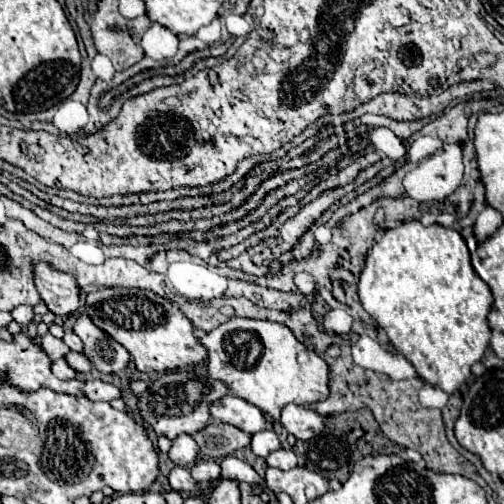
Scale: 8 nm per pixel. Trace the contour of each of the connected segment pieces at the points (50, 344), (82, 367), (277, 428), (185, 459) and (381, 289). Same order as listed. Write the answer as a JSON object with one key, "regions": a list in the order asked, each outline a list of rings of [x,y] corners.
{"regions":[[[[50,332],[44,334],[42,346],[44,346],[46,354],[48,354],[52,360],[54,360],[54,358],[62,358],[62,356],[66,356],[66,354],[70,352],[70,348],[68,348],[60,338],[54,338]]],[[[70,352],[70,354],[66,356],[66,360],[68,360],[68,364],[70,364],[76,372],[80,372],[80,374],[86,374],[86,372],[92,370],[92,362],[90,362],[82,352]]],[[[232,318],[202,336],[200,342],[208,350],[210,376],[226,382],[236,396],[270,414],[274,420],[274,432],[286,450],[288,432],[278,422],[282,408],[290,402],[308,406],[326,400],[330,394],[330,366],[314,350],[306,348],[284,324],[254,318]]],[[[180,434],[180,436],[174,440],[172,450],[168,452],[170,460],[174,460],[178,466],[188,466],[188,464],[192,464],[198,454],[200,454],[200,448],[198,448],[196,440],[194,440],[190,434]]],[[[410,220],[386,230],[366,258],[358,294],[364,310],[386,330],[394,348],[414,364],[418,376],[448,394],[456,392],[458,386],[468,380],[470,366],[484,356],[490,344],[492,330],[486,316],[492,306],[492,292],[474,272],[468,246],[454,228],[444,228],[440,224],[422,226],[418,220]]]]}

